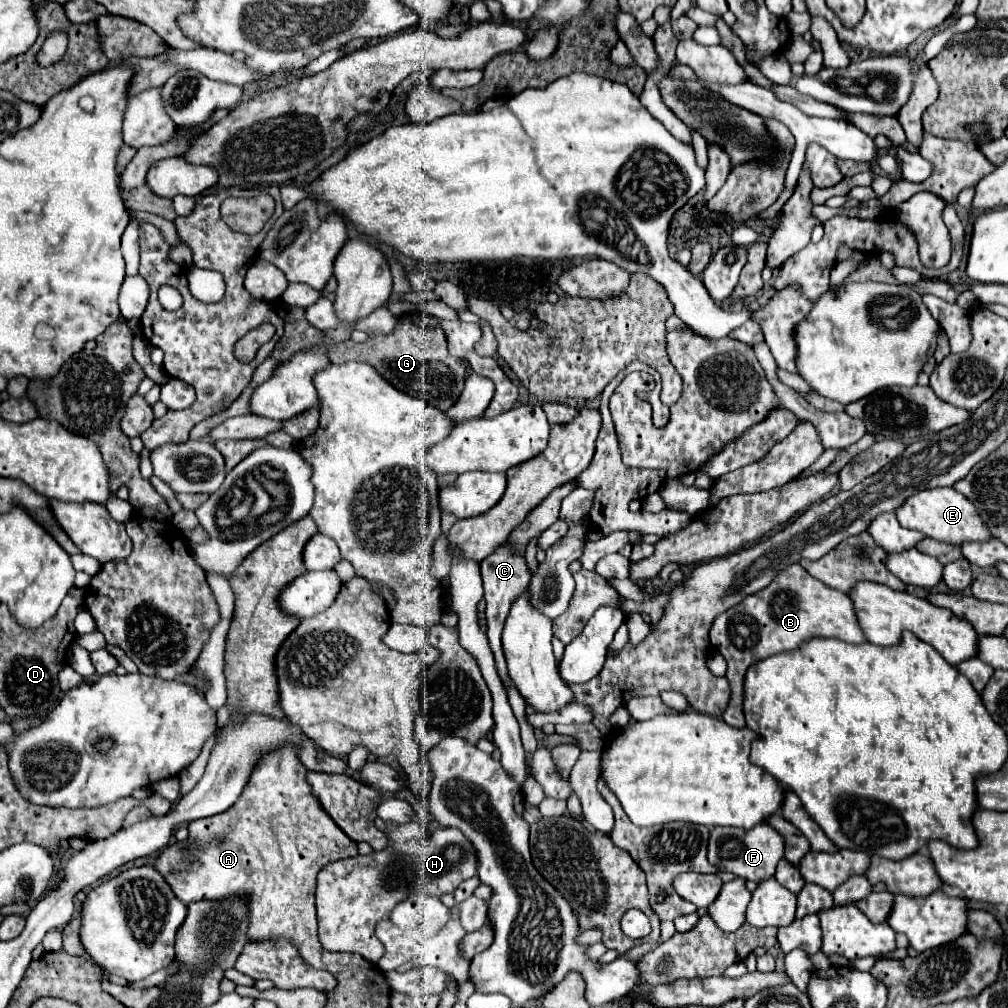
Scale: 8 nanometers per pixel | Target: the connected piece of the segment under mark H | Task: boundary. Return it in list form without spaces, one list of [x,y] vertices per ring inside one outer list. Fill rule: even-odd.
[[[438,828],[430,842],[390,844],[382,852],[330,862],[318,874],[316,916],[318,936],[330,952],[354,952],[378,964],[384,954],[382,942],[374,934],[378,920],[386,920],[392,908],[406,900],[416,886],[426,886],[434,896],[454,892],[462,880],[476,876],[476,850],[458,828]]]

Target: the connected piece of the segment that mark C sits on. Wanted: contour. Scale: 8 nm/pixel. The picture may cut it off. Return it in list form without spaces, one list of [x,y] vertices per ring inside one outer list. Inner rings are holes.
[[[504,542],[500,544],[488,558],[484,558],[480,562],[480,572],[482,572],[482,580],[484,580],[484,600],[486,600],[486,620],[488,620],[488,640],[490,640],[490,648],[494,652],[494,658],[496,658],[496,668],[498,668],[498,674],[502,678],[504,684],[510,682],[510,676],[508,676],[508,666],[506,666],[506,660],[504,660],[504,652],[502,652],[502,642],[500,642],[500,636],[502,636],[502,628],[504,628],[504,620],[512,608],[512,602],[516,600],[516,596],[528,588],[528,582],[530,582],[530,570],[526,566],[526,558],[522,552],[516,552],[510,548],[512,544]]]

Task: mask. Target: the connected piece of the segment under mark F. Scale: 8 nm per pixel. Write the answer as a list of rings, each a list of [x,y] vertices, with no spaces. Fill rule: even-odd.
[[[758,824],[752,830],[718,826],[710,832],[710,842],[708,842],[708,860],[710,860],[710,864],[714,864],[718,870],[732,872],[738,878],[752,880],[752,882],[764,882],[764,880],[774,876],[776,864],[782,858],[784,858],[784,840],[768,824]]]

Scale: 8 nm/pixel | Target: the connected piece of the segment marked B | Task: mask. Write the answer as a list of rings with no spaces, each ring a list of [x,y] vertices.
[[[800,564],[788,566],[770,586],[730,608],[724,620],[718,618],[718,630],[710,632],[710,644],[728,662],[726,680],[730,684],[730,702],[722,714],[724,722],[738,728],[746,726],[742,712],[744,676],[752,664],[780,652],[796,650],[812,638],[838,638],[848,644],[866,642],[850,596],[812,578]]]

